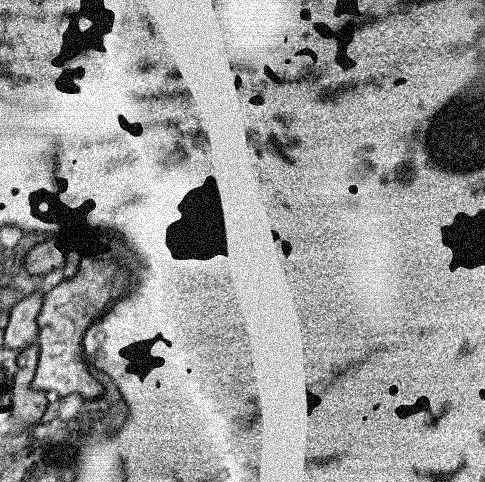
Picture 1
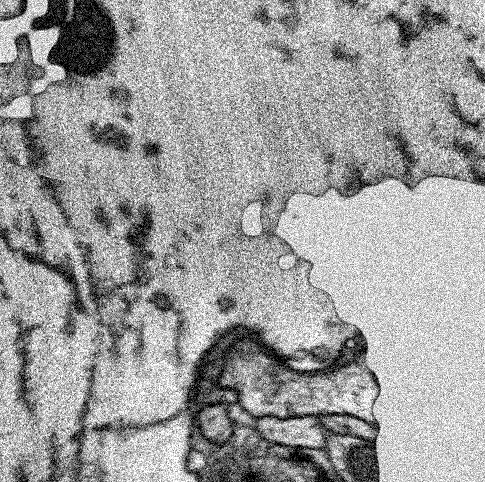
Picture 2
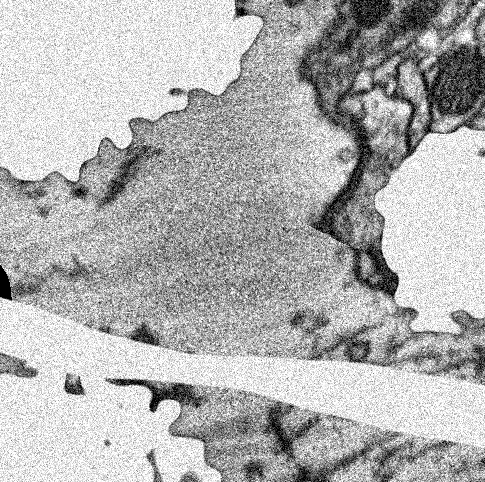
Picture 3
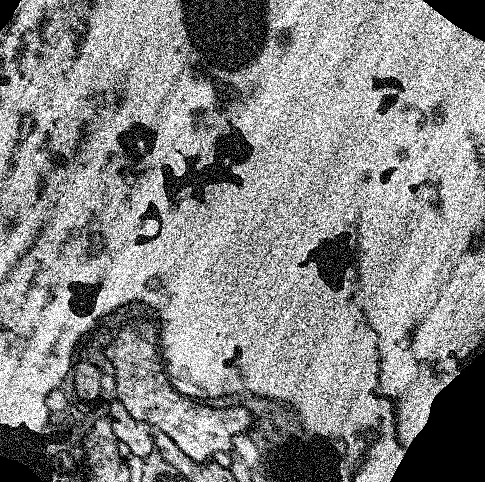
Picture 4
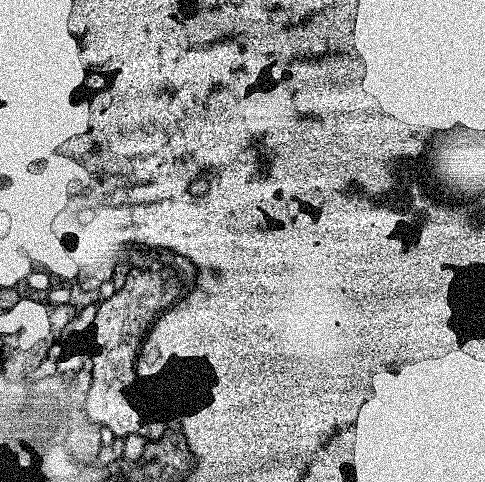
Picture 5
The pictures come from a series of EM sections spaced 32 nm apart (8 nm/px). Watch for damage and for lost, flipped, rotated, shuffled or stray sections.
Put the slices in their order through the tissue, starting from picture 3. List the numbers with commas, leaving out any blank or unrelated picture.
3, 5, 4, 1, 2

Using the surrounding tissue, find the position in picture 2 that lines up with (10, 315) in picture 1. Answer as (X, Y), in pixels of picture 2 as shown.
(279, 443)

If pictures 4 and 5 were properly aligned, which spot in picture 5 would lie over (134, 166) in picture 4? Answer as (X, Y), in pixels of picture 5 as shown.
(268, 166)

